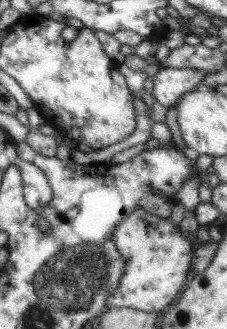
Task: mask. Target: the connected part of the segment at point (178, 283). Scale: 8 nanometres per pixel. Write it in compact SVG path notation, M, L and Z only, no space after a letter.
M136 209L113 232L113 241L126 261L120 286L107 299L107 309L129 307L146 313L158 313L171 306L184 290L192 268L195 246L187 241L172 220L161 219Z

